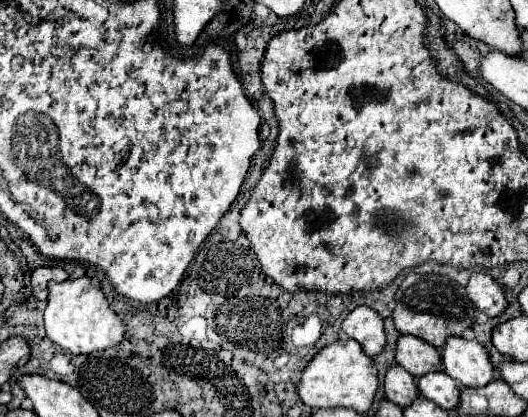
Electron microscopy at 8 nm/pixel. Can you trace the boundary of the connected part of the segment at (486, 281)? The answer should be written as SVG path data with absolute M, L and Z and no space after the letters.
M472 273L466 293L472 299L472 303L488 317L498 317L508 307L504 287L498 281L494 281L488 273Z

